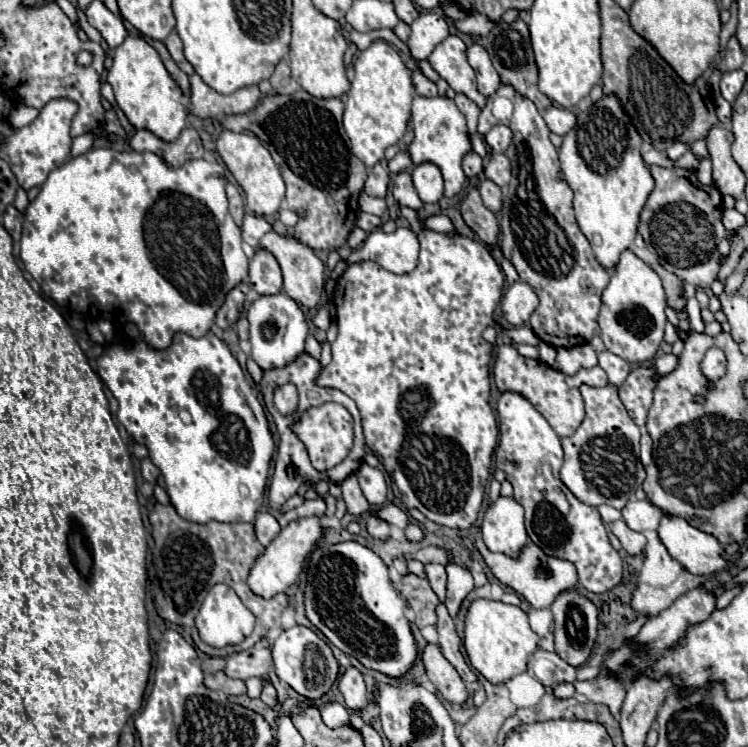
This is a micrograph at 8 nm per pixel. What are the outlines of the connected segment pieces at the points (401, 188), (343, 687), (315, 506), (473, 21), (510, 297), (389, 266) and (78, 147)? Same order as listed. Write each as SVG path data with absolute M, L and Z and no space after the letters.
M400 172L394 176L394 186L392 186L392 194L396 198L396 202L400 206L410 206L414 210L422 208L422 200L418 198L414 184L412 184L412 176L408 172Z
M354 666L346 668L346 672L338 680L338 686L340 686L340 692L350 710L362 710L366 706L366 702L368 702L366 686L364 686L362 674Z
M322 498L306 500L302 506L296 508L296 514L298 514L300 518L308 518L308 516L320 516L320 518L322 518L324 512L326 512L326 504L324 504Z
M468 14L466 20L454 22L456 28L464 34L470 34L472 38L482 38L486 36L486 32L490 32L490 28L494 26L494 22L490 22L486 16L482 14Z
M514 282L502 296L502 314L512 326L526 326L532 312L538 306L538 296L534 288L526 282Z
M398 228L392 234L374 230L358 250L352 250L346 262L352 264L360 260L372 260L388 272L406 274L416 268L418 252L418 236L410 228Z
M90 132L82 134L82 136L76 136L72 140L72 156L80 156L80 154L88 152L94 146L94 140L96 140L96 136L90 134Z

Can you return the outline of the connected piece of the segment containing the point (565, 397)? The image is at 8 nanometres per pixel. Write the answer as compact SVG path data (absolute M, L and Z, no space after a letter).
M510 344L498 346L496 360L494 360L494 380L496 380L496 386L500 392L514 390L514 392L520 392L524 398L528 398L534 404L534 408L548 420L548 424L554 428L554 432L558 436L570 436L570 432L574 432L578 428L578 424L584 420L584 406L582 406L584 400L580 394L580 386L582 384L588 384L588 386L606 386L608 384L606 372L600 366L584 368L578 374L568 376L560 370L554 370L554 368L542 364L540 360L524 358Z

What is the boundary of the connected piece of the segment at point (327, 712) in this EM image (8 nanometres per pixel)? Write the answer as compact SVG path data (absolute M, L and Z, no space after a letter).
M328 702L320 708L320 714L322 714L322 720L326 726L330 728L338 728L342 724L348 724L348 710L338 704L338 702Z

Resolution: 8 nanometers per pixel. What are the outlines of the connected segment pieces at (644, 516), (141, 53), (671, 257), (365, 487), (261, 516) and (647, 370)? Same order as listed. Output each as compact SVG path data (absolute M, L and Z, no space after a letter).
M630 500L622 508L622 516L632 530L656 530L662 518L662 510L648 500Z
M128 36L124 44L114 50L114 64L108 70L108 82L114 90L118 108L126 114L128 122L140 130L150 130L164 142L178 140L186 128L186 110L182 106L182 90L164 68L158 52L138 36Z
M650 166L650 172L656 180L656 186L652 194L648 196L642 214L640 214L640 224L638 232L648 244L648 250L658 256L658 262L672 274L676 274L680 280L690 282L700 288L708 288L718 274L720 268L720 254L716 250L718 242L722 238L730 238L732 232L726 232L722 226L722 196L714 186L702 186L692 170L682 170L682 168L660 168L660 166Z
M362 462L362 466L356 472L356 478L360 482L360 488L362 488L366 500L372 506L382 506L386 500L386 492L388 492L384 474L378 468L372 468L366 462Z
M258 512L256 520L254 520L254 532L256 532L256 538L262 546L268 546L276 534L280 532L280 524L276 522L276 518L268 512Z
M636 366L627 377L627 387L619 388L619 397L630 418L642 428L646 424L648 410L652 406L652 394L656 388L656 368Z

